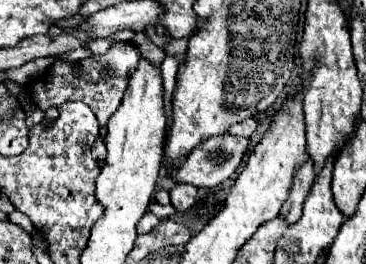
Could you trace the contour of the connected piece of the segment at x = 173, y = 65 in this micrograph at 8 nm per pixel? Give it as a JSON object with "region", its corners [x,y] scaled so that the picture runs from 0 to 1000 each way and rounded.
{"region":[[[454,212],[443,235],[443,303],[448,303],[448,394],[454,394],[454,439],[464,447],[464,371],[481,318],[481,273],[486,273],[492,227],[481,212]]]}

